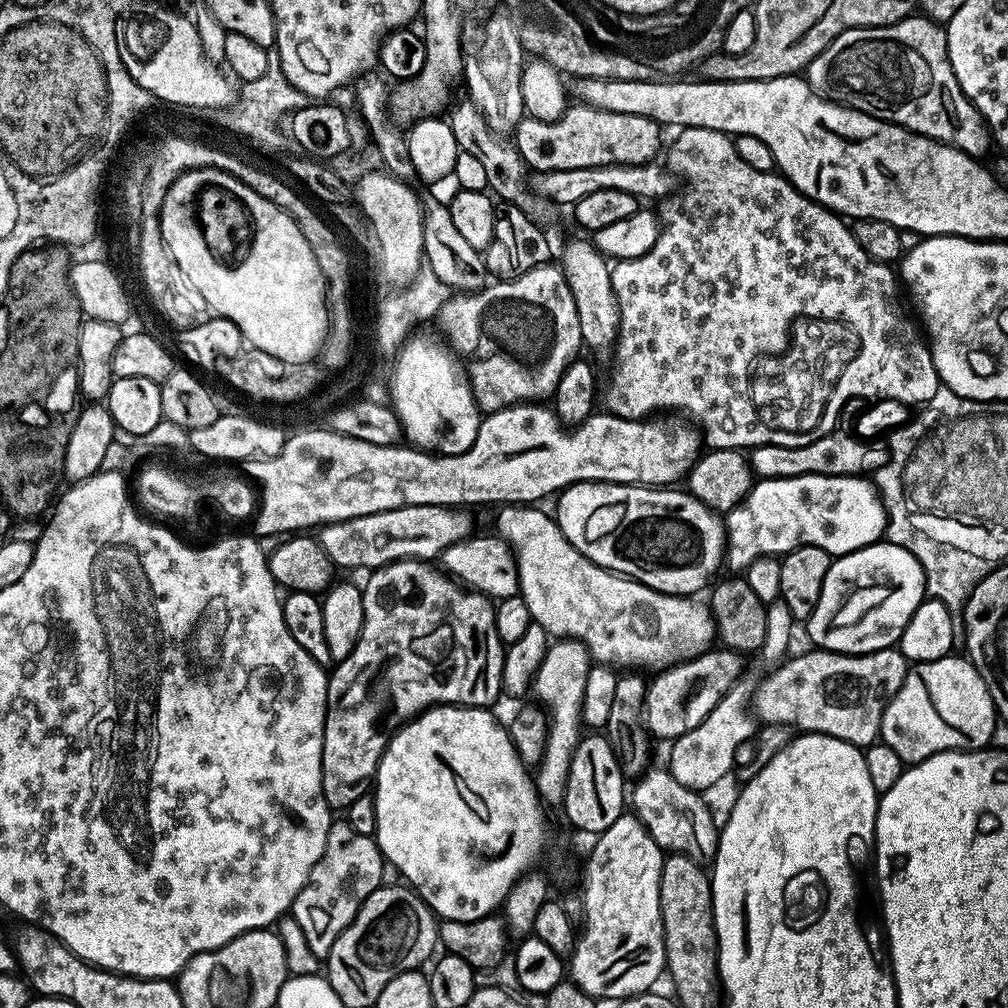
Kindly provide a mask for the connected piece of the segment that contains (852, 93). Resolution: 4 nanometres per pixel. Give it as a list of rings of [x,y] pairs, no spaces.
[[[913,14],[906,17],[902,22],[894,22],[886,26],[878,26],[877,28],[855,28],[854,30],[846,30],[842,34],[838,34],[838,38],[834,38],[834,42],[830,42],[830,46],[826,46],[826,50],[822,50],[822,54],[818,54],[818,58],[814,58],[808,63],[806,79],[808,84],[819,96],[824,96],[836,104],[844,104],[848,108],[870,114],[879,120],[888,120],[891,124],[897,124],[906,130],[917,132],[931,140],[937,140],[943,144],[953,144],[954,147],[962,150],[968,156],[984,158],[984,155],[988,152],[988,144],[990,148],[988,125],[985,124],[982,114],[978,114],[976,107],[966,98],[966,94],[962,94],[962,86],[958,86],[958,78],[954,78],[954,70],[948,61],[948,33],[941,25],[937,24],[936,21],[929,20],[928,17],[923,14]]]

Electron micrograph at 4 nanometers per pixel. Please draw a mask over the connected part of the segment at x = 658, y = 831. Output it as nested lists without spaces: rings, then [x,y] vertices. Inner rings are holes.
[[[663,767],[654,768],[645,771],[633,783],[637,783],[633,788],[631,785],[630,808],[636,819],[643,824],[652,841],[665,853],[689,856],[697,862],[715,860],[718,824],[712,821],[712,812],[700,797],[703,795],[699,791],[682,786],[682,782],[674,782],[672,775]]]

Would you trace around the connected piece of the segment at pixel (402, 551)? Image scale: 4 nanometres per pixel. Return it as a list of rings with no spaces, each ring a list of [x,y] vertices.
[[[404,504],[398,510],[382,510],[378,514],[366,514],[358,518],[350,518],[342,522],[323,525],[319,529],[318,539],[322,550],[337,569],[340,568],[364,568],[371,570],[381,568],[395,560],[426,560],[435,561],[454,542],[462,542],[473,535],[471,511],[463,507],[447,508],[446,506],[414,506]]]

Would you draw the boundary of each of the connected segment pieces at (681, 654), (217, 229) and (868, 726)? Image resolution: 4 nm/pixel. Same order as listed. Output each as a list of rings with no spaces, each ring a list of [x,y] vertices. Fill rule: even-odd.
[[[504,506],[499,509],[496,516],[496,528],[500,539],[508,541],[508,547],[516,559],[516,574],[520,583],[519,595],[526,602],[526,610],[530,610],[532,623],[542,626],[544,631],[552,638],[567,638],[577,640],[586,646],[589,657],[596,664],[607,664],[616,670],[644,670],[640,668],[652,668],[651,670],[663,670],[672,667],[673,664],[683,664],[686,660],[693,660],[713,647],[717,639],[716,623],[712,617],[711,607],[707,603],[699,604],[699,599],[691,596],[667,596],[665,592],[655,592],[650,586],[646,586],[637,580],[631,580],[629,576],[617,576],[614,572],[607,572],[598,567],[590,558],[586,558],[572,545],[562,534],[562,530],[556,525],[555,519],[548,516],[540,509],[540,506]]]
[[[211,166],[192,168],[188,172],[183,172],[168,187],[168,193],[165,194],[160,207],[160,230],[174,262],[178,262],[178,273],[186,274],[186,278],[190,278],[193,282],[193,288],[202,294],[202,297],[208,303],[209,309],[217,317],[224,317],[235,324],[243,339],[249,345],[252,343],[258,351],[265,352],[266,355],[273,356],[276,360],[281,360],[285,364],[284,366],[311,361],[321,351],[321,344],[329,331],[328,297],[325,296],[325,280],[318,262],[314,258],[314,250],[310,250],[310,242],[306,242],[302,236],[302,231],[295,224],[291,214],[282,211],[278,206],[274,206],[274,202],[262,198],[262,194],[250,190],[248,184],[238,182],[238,178],[234,178],[222,170]]]
[[[896,646],[883,648],[877,652],[867,652],[861,656],[851,656],[850,654],[842,654],[841,652],[825,652],[823,650],[811,651],[812,652],[804,652],[801,656],[794,657],[795,655],[793,655],[791,658],[785,659],[769,671],[772,673],[770,673],[764,681],[761,679],[759,683],[757,683],[756,690],[752,693],[752,702],[750,705],[755,719],[764,726],[769,724],[784,724],[788,728],[799,730],[800,732],[817,732],[818,734],[826,734],[827,736],[833,736],[834,738],[842,738],[842,742],[850,742],[851,744],[857,746],[867,746],[869,744],[877,743],[880,734],[882,714],[886,710],[886,706],[890,702],[890,698],[894,698],[894,694],[898,694],[898,690],[902,686],[902,682],[908,673],[910,661],[903,656],[899,647]]]

